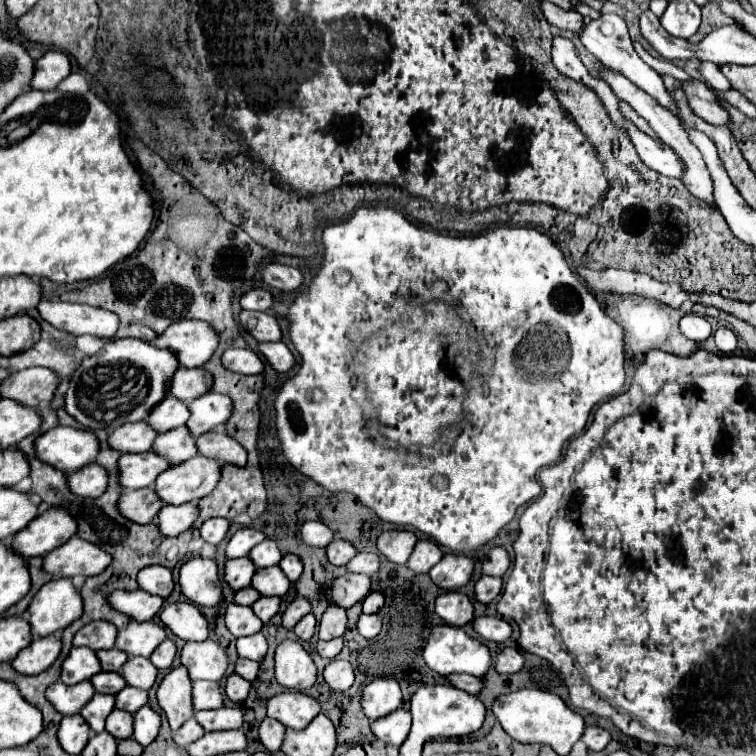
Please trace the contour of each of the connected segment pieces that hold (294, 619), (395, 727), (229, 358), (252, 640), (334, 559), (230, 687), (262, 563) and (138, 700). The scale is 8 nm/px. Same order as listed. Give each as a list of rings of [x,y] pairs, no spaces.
[[[294,599],[294,601],[286,607],[286,611],[284,611],[284,615],[282,615],[282,627],[294,629],[294,625],[298,623],[298,619],[304,617],[306,613],[310,613],[310,603],[308,603],[306,599]]]
[[[396,709],[396,711],[392,711],[392,715],[384,715],[384,719],[372,721],[370,729],[380,741],[400,747],[404,743],[404,739],[408,737],[410,721],[412,721],[410,711]]]
[[[226,349],[222,353],[222,365],[228,371],[242,373],[242,375],[256,375],[262,373],[264,369],[262,359],[250,349]]]
[[[254,633],[250,637],[238,637],[236,639],[236,649],[238,649],[238,655],[242,659],[252,659],[252,661],[262,661],[266,657],[266,639],[262,633]]]
[[[332,541],[328,547],[326,547],[326,557],[332,565],[340,567],[340,565],[346,565],[352,557],[356,555],[356,547],[348,541]]]
[[[232,673],[230,677],[228,677],[228,681],[226,681],[226,695],[228,695],[228,699],[230,701],[234,701],[234,703],[242,703],[246,697],[248,697],[248,691],[250,691],[250,683],[246,681],[246,679],[242,679],[240,675],[236,675],[236,673]]]
[[[264,539],[260,545],[256,545],[252,551],[250,551],[250,561],[260,567],[260,569],[266,569],[266,567],[272,567],[272,565],[278,565],[280,563],[280,549],[278,545],[272,541],[272,539]]]
[[[124,687],[118,695],[116,695],[116,709],[128,711],[128,713],[136,713],[140,707],[144,707],[148,703],[148,693],[136,687]]]

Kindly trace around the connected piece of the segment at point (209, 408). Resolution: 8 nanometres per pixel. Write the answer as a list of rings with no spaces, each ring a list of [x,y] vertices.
[[[206,393],[198,399],[194,399],[188,405],[190,419],[186,423],[188,431],[192,431],[192,437],[198,437],[216,425],[226,423],[226,419],[232,415],[232,399],[220,393]]]

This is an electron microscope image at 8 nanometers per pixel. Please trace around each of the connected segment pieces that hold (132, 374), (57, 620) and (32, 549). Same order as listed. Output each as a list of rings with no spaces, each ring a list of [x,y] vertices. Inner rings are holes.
[[[112,339],[74,371],[64,395],[64,409],[90,431],[114,431],[124,423],[144,421],[148,411],[168,395],[170,379],[178,367],[172,351],[156,349],[142,339]]]
[[[52,579],[48,581],[32,599],[28,613],[30,613],[30,627],[32,635],[46,637],[56,631],[66,629],[72,621],[80,619],[82,615],[82,597],[74,589],[70,579]]]
[[[50,507],[32,519],[20,535],[14,535],[8,549],[22,559],[44,557],[48,551],[64,545],[74,533],[76,521],[68,515],[68,511],[64,507]]]

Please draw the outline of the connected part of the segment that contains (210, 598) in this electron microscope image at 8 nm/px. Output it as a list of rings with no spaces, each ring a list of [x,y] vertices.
[[[194,557],[180,567],[178,583],[184,597],[190,603],[204,607],[214,607],[222,601],[222,585],[218,577],[218,567],[212,559]]]

